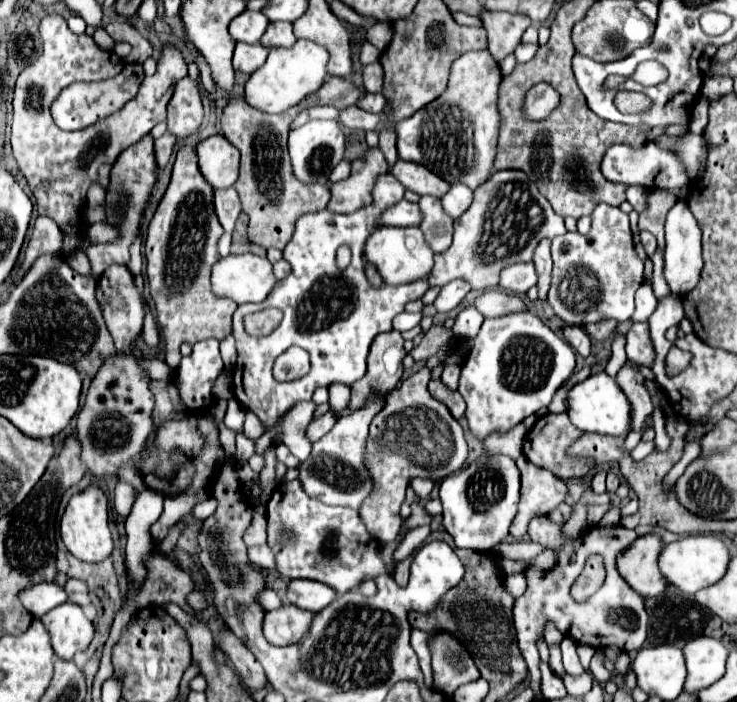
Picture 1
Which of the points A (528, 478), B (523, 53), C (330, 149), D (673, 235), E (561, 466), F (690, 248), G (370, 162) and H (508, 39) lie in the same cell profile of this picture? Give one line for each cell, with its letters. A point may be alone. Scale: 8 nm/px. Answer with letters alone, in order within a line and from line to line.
A
B
C
D F
E
G
H

